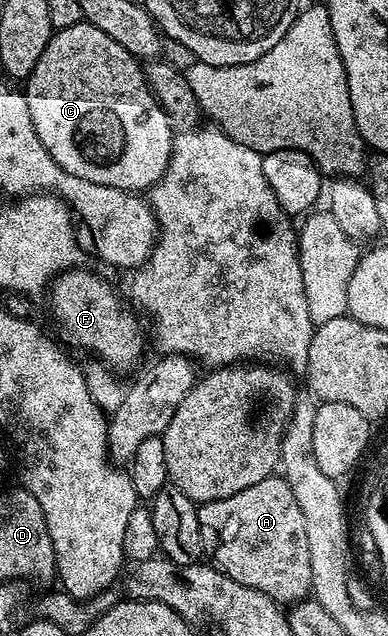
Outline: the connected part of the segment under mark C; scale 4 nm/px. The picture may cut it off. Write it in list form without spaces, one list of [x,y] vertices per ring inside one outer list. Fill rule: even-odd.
[[[86,21],[75,24],[75,28],[63,28],[56,31],[49,38],[47,48],[43,48],[43,56],[39,56],[39,64],[35,64],[31,76],[24,79],[23,93],[27,100],[27,108],[31,111],[31,124],[35,124],[35,136],[39,136],[43,148],[47,148],[51,160],[55,160],[55,164],[59,164],[59,168],[63,168],[63,172],[67,172],[79,180],[91,180],[91,184],[107,184],[107,188],[119,188],[134,192],[148,191],[149,187],[154,186],[163,176],[173,151],[175,137],[173,125],[167,120],[167,112],[163,112],[163,108],[155,100],[155,96],[145,80],[142,63],[134,58],[131,52],[127,52],[127,48],[123,48],[123,44],[115,44],[115,40],[111,40],[111,36],[107,36],[107,32],[99,32],[99,28],[95,28]]]

